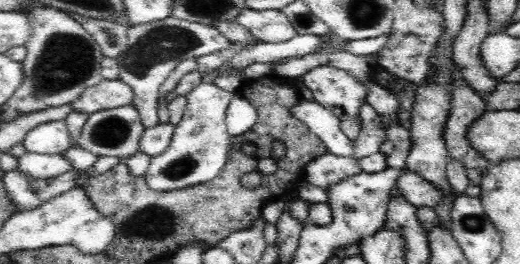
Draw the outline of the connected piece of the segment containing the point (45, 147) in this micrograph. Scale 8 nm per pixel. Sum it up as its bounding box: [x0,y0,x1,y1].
[21,120,74,154]

